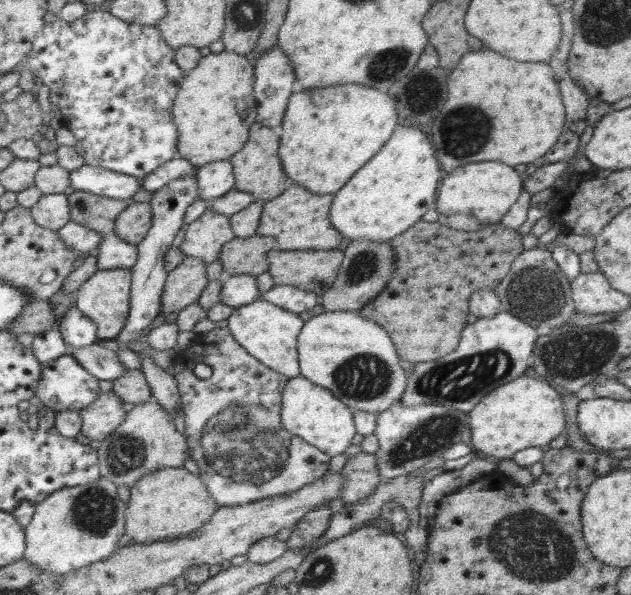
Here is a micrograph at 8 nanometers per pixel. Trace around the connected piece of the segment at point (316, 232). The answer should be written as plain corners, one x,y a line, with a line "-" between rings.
295,183
284,194
268,200
259,227
259,234
279,240
279,249
334,250
344,243
345,235
333,224
332,209
337,194
320,195

